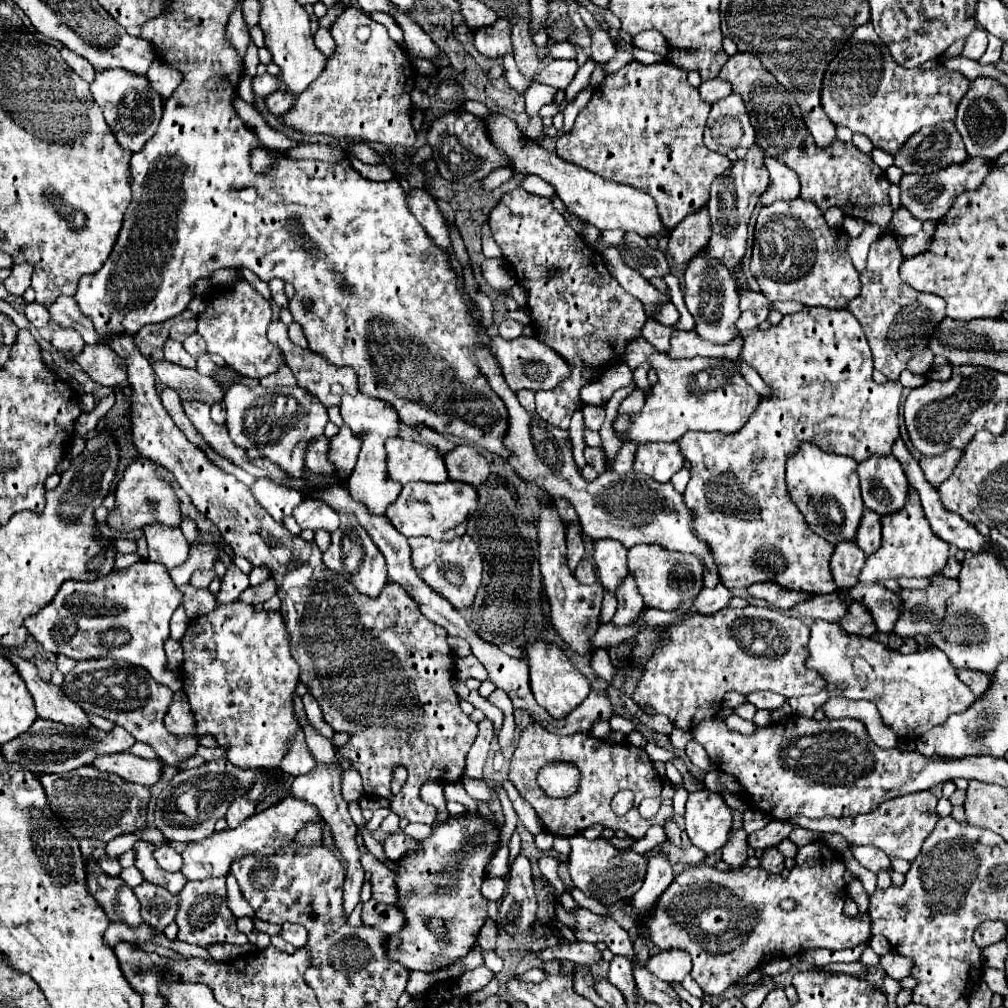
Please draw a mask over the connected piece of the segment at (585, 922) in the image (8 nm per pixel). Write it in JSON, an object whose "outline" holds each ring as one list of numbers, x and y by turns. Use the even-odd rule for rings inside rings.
{"outline":[[560,904,554,906,556,908,556,918,562,920,564,924,568,924,576,938,582,942,606,942,608,948,616,954,616,956,624,956,628,960,634,960,636,952,634,946,626,934,624,928,620,928,612,918,602,918,596,916,592,912,588,912,586,908,578,908,574,912,566,912]]}

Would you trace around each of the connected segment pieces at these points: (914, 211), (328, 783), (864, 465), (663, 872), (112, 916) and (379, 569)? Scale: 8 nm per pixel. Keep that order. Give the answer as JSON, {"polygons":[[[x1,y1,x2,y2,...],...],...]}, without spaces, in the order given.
{"polygons":[[[968,158,962,164,946,166,934,174,904,174,900,180,900,206,906,208,918,220,940,220,950,210,952,202,966,190,976,190,986,174,990,172,988,162,982,158]],[[316,766,312,768,308,774,294,778,292,782,292,794,312,806,316,806,316,810,320,812,320,816,324,818,324,822,332,828,334,834,334,846,340,850,342,854,342,862,346,862,346,880,344,880,344,916,348,918,350,912,358,906,360,902,360,890,364,884,364,870,360,866,360,852,358,852,358,844,356,844,356,824,350,818,348,812,348,804,342,798,340,792,340,770,336,766]],[[874,454,868,460,860,462,858,478,864,504,876,514,888,514,906,502,908,480,902,464,894,458,894,454]],[[654,846,650,850,646,880,644,880,642,888,632,898,634,912,640,918,644,918,646,916,646,910,650,910,650,906,654,906,654,902,658,900,658,896,662,894,662,890,666,890,666,886,670,886,672,880,674,880,672,864,668,862,662,846]],[[90,858,85,863,85,870,88,891,110,922,126,922,132,928,146,924,140,916,138,898,120,876,104,874,96,858]],[[340,514,340,528,332,534,332,544,324,552,322,560,328,570,336,572,340,578,350,582,356,588,356,592,370,596,370,598,380,596,380,590,384,588,384,584,388,580,386,560,384,560,382,552,376,548,376,544,368,536,368,532,358,524,358,520,354,516]]]}

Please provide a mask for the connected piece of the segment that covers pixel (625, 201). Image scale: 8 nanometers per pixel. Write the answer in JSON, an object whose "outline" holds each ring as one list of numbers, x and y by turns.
{"outline":[[492,114,492,118,486,120,486,124,488,124,492,142,510,156,512,170,516,170,520,174,538,174,540,178,544,178,548,184,552,184,556,188,560,200,568,206,568,210,574,212,576,216,580,216,584,222,596,226,598,230,618,228,624,232,636,232,642,238,668,234,668,230,664,228,664,224,658,216,656,202,646,192,626,186,626,184,616,184,616,182,604,180,598,174,590,174,588,170,582,170,580,166,574,166,574,164,558,158,556,154,546,152,536,142,522,146,522,132,518,130,516,122,502,114]]}

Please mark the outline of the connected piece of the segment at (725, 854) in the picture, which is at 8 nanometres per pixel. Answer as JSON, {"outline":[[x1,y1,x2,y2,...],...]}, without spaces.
{"outline":[[744,830,732,832,732,834,730,834,730,842,726,842,726,846,722,848,722,860,724,860,730,868,738,870,738,868,744,866,744,862,746,862,746,858,748,858,746,850,748,850,746,832,744,832]]}

